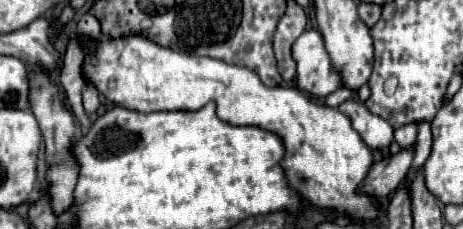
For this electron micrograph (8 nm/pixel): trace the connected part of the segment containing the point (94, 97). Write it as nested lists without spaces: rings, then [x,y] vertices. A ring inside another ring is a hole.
[[[86,84],[84,92],[82,92],[82,102],[84,102],[84,110],[86,114],[96,112],[96,108],[100,106],[100,98],[98,98],[98,90],[92,84]]]

